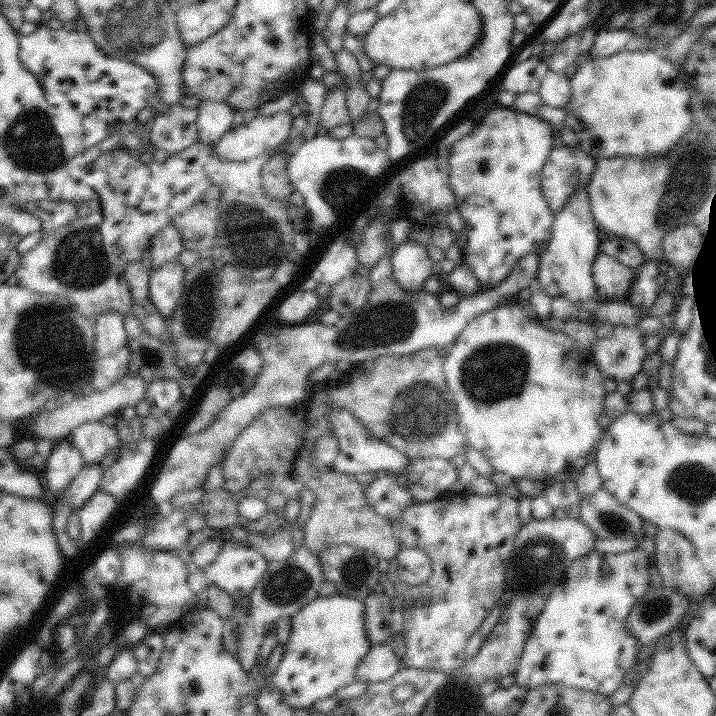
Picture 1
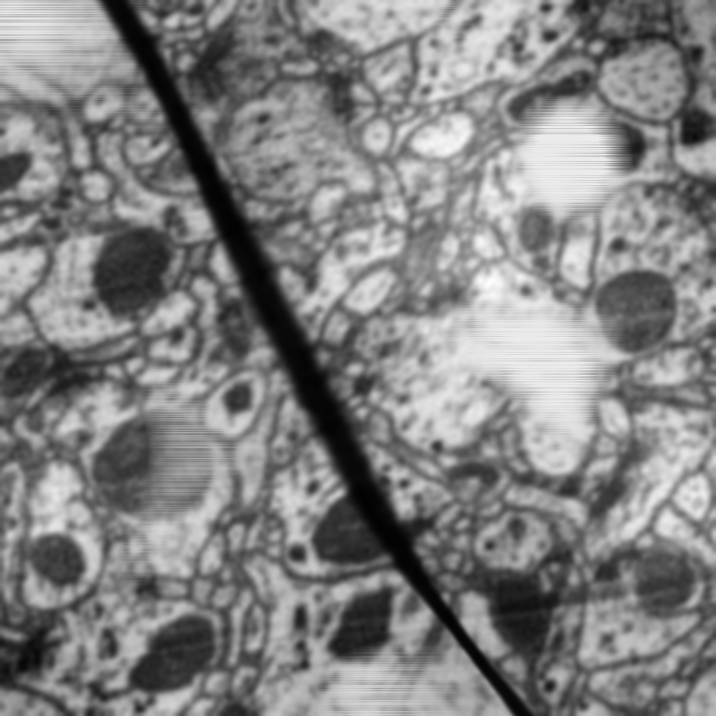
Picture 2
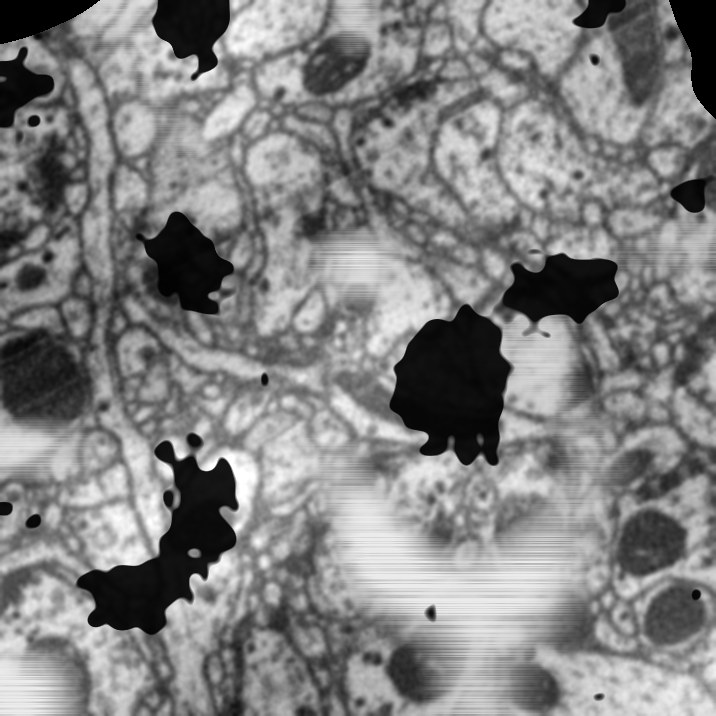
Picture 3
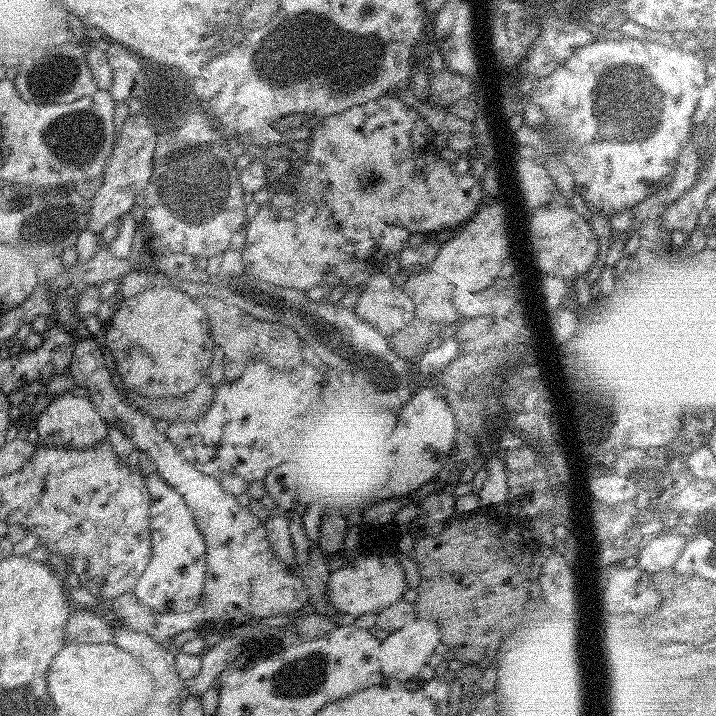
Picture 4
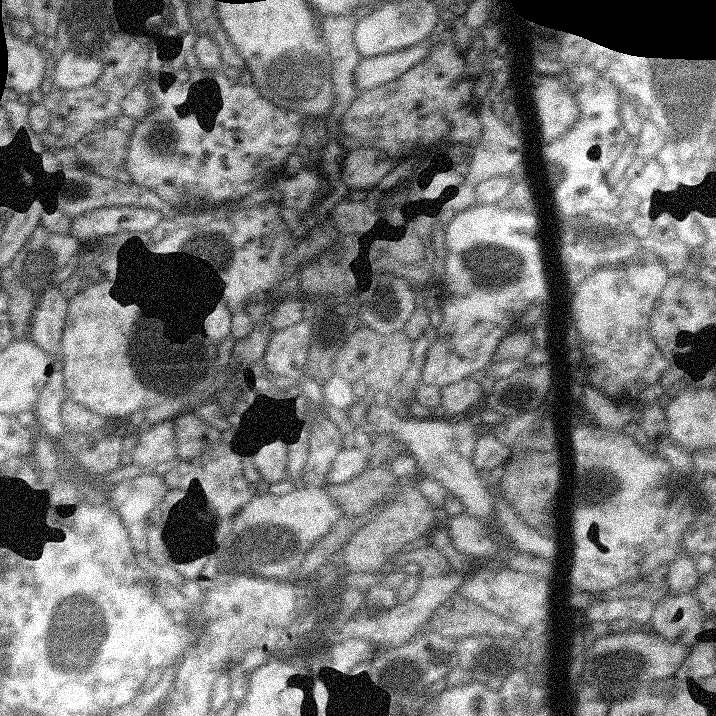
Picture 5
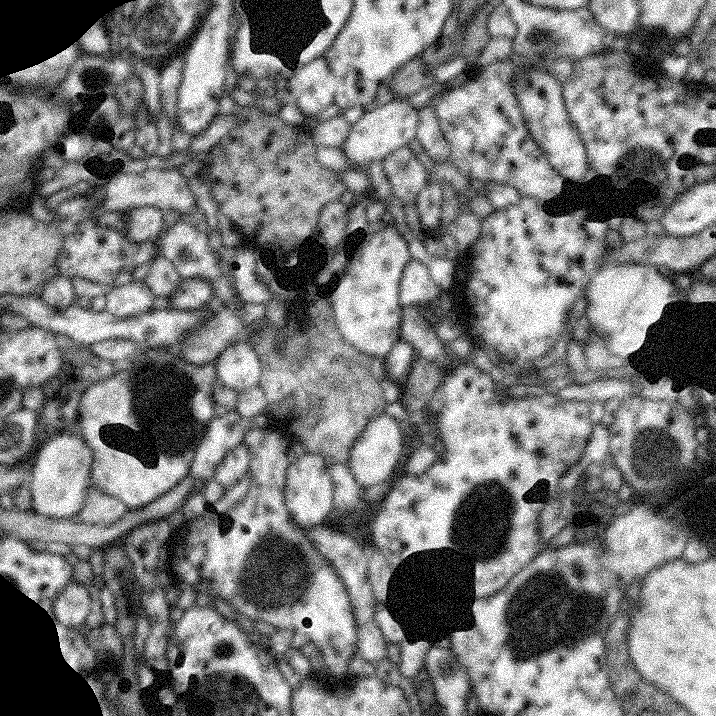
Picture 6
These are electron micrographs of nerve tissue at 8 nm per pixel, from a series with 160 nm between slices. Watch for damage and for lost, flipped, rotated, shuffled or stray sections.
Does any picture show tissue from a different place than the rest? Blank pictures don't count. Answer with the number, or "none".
none

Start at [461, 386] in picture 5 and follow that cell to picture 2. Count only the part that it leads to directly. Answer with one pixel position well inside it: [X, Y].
[373, 289]

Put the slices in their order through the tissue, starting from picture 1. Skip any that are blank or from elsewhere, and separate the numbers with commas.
1, 5, 3, 4, 6, 2

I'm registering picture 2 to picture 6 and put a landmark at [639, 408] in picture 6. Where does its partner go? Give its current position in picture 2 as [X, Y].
[507, 516]

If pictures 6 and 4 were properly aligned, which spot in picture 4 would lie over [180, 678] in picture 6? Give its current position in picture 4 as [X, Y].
[660, 140]

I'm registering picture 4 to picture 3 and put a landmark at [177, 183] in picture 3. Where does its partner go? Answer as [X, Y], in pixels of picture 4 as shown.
[491, 580]

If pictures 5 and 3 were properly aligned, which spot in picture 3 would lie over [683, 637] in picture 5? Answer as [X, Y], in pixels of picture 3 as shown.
[651, 432]

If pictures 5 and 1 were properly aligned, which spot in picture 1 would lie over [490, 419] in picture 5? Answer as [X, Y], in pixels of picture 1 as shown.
[334, 323]

